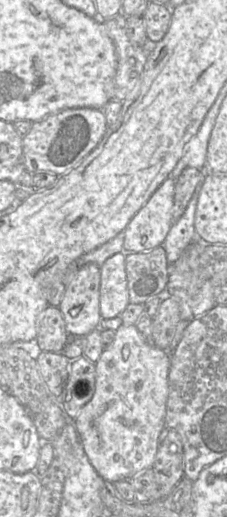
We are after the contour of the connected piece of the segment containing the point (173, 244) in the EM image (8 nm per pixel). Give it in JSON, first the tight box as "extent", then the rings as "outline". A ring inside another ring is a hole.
{"extent":[161,183,202,264],"outline":[[[198,183],[185,212],[178,220],[173,222],[161,245],[166,252],[168,264],[175,262],[195,239],[196,230],[194,221],[201,185],[202,183]]]}

